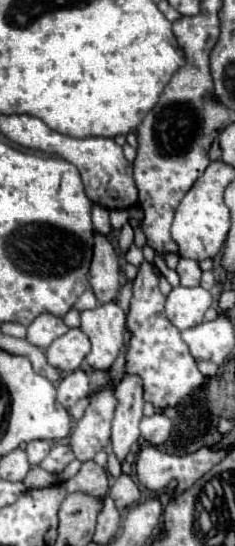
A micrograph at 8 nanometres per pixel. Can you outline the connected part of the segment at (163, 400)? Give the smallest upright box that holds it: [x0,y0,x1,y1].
[126,262,204,412]

